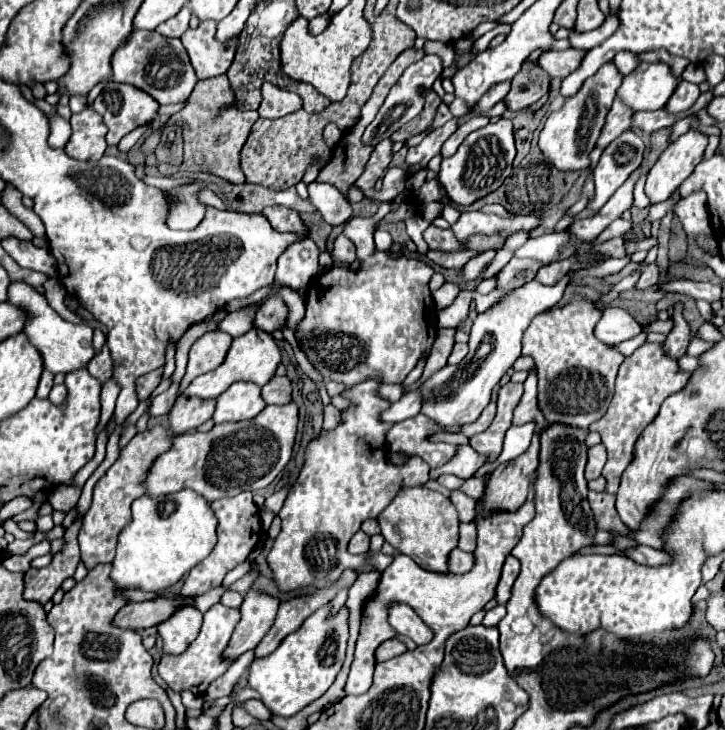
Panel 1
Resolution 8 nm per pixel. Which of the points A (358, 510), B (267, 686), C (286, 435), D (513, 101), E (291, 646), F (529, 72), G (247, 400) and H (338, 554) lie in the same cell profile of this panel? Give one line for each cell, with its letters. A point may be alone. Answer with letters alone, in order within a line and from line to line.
A H
B E
C
D F
G

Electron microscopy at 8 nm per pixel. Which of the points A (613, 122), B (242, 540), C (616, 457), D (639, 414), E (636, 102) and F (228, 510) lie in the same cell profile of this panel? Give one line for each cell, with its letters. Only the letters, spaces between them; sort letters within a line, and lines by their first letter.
A
B F
C D
E

